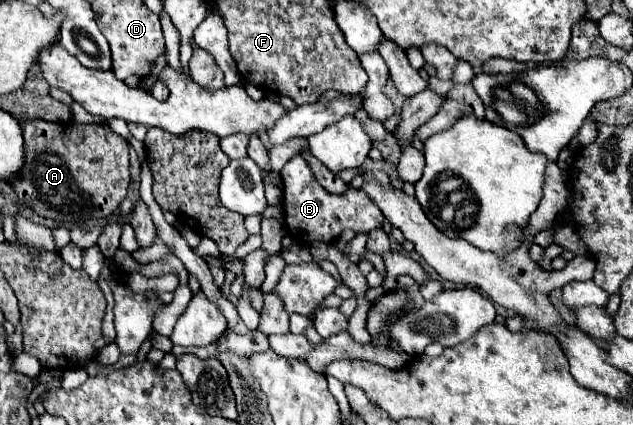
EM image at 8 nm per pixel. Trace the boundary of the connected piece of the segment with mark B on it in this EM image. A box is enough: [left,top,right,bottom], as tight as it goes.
[281,155,383,245]

